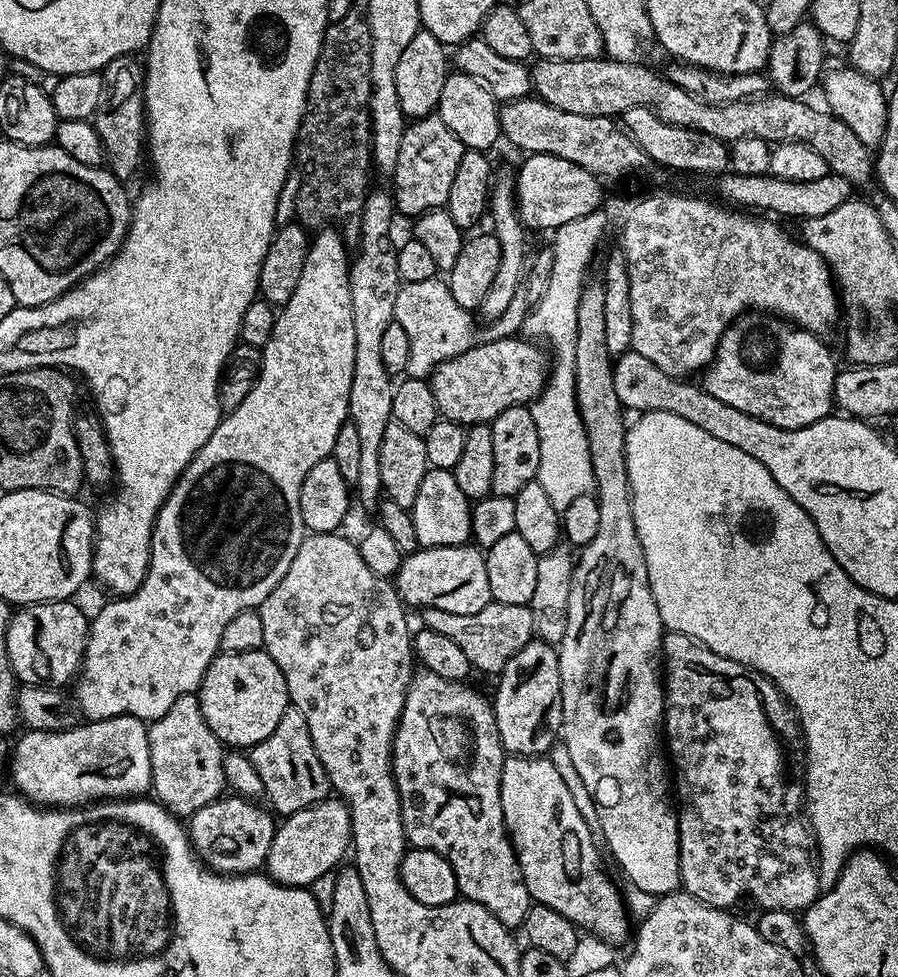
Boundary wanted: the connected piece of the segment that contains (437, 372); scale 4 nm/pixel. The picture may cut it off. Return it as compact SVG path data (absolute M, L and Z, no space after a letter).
M523 339L476 342L470 350L458 354L458 358L439 364L432 372L430 383L441 417L465 426L487 424L510 406L531 405L544 388L550 356L539 343Z

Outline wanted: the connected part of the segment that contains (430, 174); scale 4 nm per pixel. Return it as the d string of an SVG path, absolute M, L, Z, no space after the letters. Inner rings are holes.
M438 114L422 116L413 119L407 125L402 134L402 150L398 150L398 166L394 173L396 188L394 187L394 208L409 218L421 216L423 212L429 212L435 208L443 208L450 198L450 185L454 182L454 174L458 170L458 162L462 162L462 154L465 152L464 143L454 135L442 122Z

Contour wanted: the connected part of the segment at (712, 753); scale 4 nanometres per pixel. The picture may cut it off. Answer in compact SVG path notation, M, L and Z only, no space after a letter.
M665 631L664 633L662 641L662 683L664 686L664 719L662 721L662 732L666 737L666 752L670 757L671 767L674 769L674 792L678 797L678 815L676 821L678 822L678 838L680 839L680 888L685 892L689 892L694 898L698 898L698 902L708 904L712 908L728 910L733 907L731 904L738 903L743 896L749 896L749 898L757 904L757 909L760 910L786 910L787 912L794 912L797 914L803 913L804 909L811 906L821 895L822 885L820 882L818 860L814 855L814 837L806 819L806 805L804 802L804 765L806 753L804 751L804 741L800 730L800 722L796 719L796 712L793 710L786 697L781 694L776 683L772 680L767 680L761 672L753 672L745 668L743 664L734 662L730 658L722 658L718 654L714 654L714 650L710 650L705 644L700 644L697 640L691 640L689 636L681 632Z

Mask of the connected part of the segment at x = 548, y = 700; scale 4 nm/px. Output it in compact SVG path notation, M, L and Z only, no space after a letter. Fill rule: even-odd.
M534 638L498 673L496 700L491 701L498 738L510 756L544 756L561 739L564 726L560 689L560 653Z

